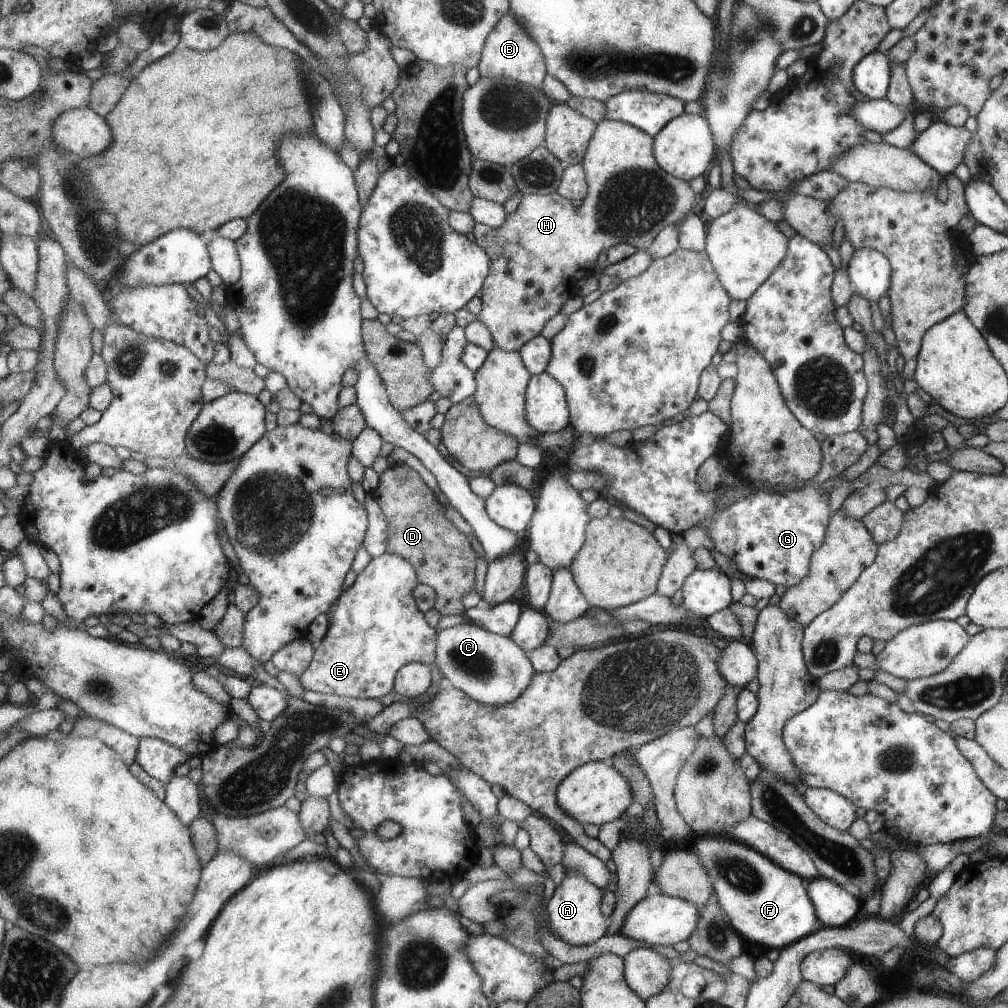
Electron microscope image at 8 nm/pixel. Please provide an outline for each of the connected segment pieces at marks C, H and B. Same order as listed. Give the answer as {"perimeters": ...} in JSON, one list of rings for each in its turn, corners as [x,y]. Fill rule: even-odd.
{"perimeters":[[[[467,623],[440,630],[437,639],[437,664],[446,676],[446,684],[462,690],[473,700],[490,705],[502,705],[517,700],[532,683],[536,672],[531,656],[511,637],[504,637]]],[[[603,119],[596,123],[596,130],[588,140],[580,162],[588,185],[583,200],[574,203],[556,192],[549,195],[523,194],[518,207],[507,215],[500,227],[476,223],[473,230],[475,240],[491,259],[488,278],[482,288],[483,310],[478,319],[491,329],[497,347],[520,351],[525,343],[539,335],[544,324],[563,307],[563,300],[567,300],[557,296],[571,290],[579,278],[593,273],[601,250],[617,243],[645,250],[662,228],[677,223],[690,212],[695,193],[687,181],[671,176],[657,164],[652,146],[652,136],[641,129],[621,121]]],[[[510,10],[505,16],[501,17],[498,25],[490,32],[480,63],[477,67],[483,77],[505,75],[541,89],[541,80],[543,80],[543,76],[545,76],[543,59],[544,55],[538,47],[537,41],[528,33],[528,30],[520,24],[514,12]]]]}

